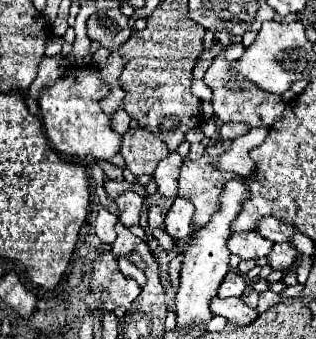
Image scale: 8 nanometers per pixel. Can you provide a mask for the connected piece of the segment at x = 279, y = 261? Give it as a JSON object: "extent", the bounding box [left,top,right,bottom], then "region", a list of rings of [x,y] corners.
{"extent":[267,243,297,271],"region":[[[279,243],[279,245],[273,245],[271,255],[267,259],[275,271],[287,271],[293,267],[295,257],[297,257],[297,251],[291,243]]]}

